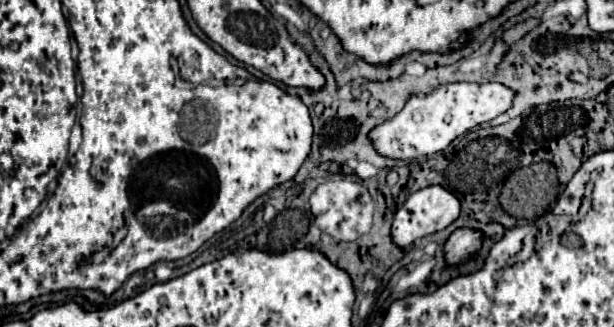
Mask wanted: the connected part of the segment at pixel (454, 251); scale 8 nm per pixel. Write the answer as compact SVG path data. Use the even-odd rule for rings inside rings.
M457 229L445 243L445 259L451 265L457 265L469 255L477 253L481 247L481 233L471 229Z

